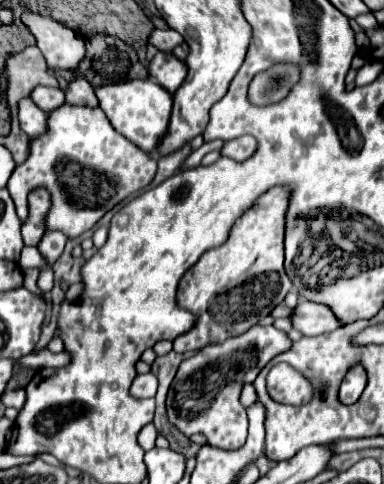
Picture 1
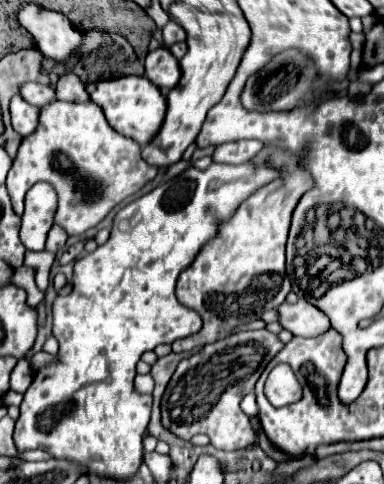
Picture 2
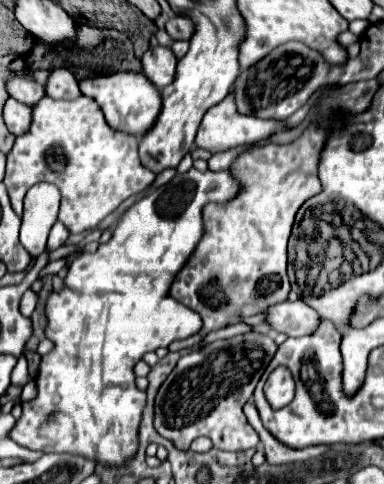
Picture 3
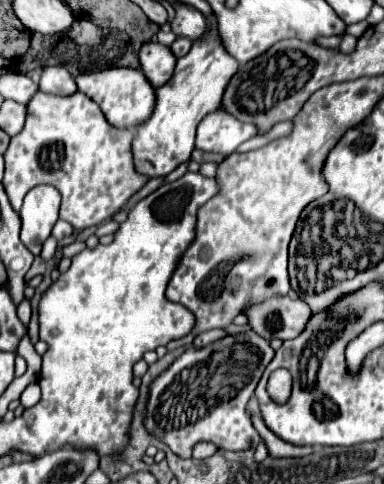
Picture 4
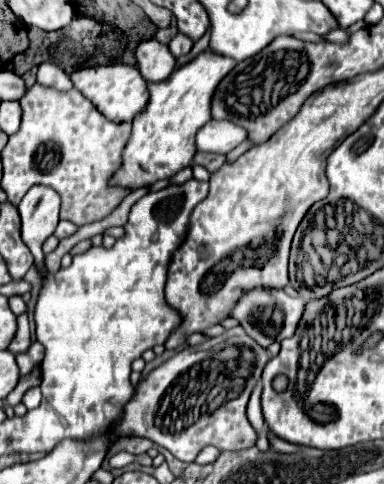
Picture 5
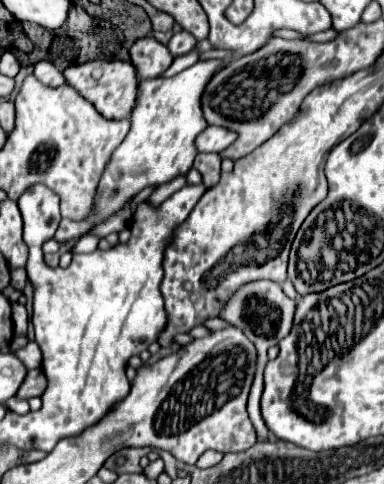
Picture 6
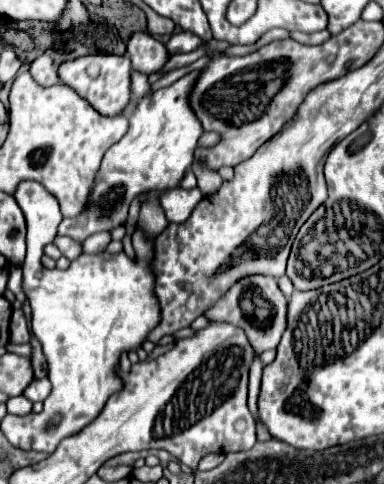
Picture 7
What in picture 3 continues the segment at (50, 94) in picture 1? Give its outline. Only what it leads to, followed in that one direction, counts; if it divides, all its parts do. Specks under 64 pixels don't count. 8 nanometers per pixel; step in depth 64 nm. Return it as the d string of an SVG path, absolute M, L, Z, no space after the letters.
M10 80L8 94L12 98L16 98L18 102L24 102L28 106L36 106L46 96L46 88L34 80Z

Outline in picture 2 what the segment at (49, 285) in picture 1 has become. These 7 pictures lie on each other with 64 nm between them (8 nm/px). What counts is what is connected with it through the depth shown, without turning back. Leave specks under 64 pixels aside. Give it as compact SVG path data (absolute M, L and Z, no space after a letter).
M28 250L24 256L24 266L30 266L36 270L36 286L46 292L48 284L50 284L50 271L54 262L54 254L42 250L42 252L32 252Z

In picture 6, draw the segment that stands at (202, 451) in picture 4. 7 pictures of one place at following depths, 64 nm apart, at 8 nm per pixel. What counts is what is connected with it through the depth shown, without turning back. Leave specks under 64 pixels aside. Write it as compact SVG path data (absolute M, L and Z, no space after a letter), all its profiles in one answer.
M206 450L200 458L198 458L198 462L196 462L196 466L198 468L210 468L210 466L214 466L214 464L218 464L220 460L222 460L222 452L216 452L216 450Z

